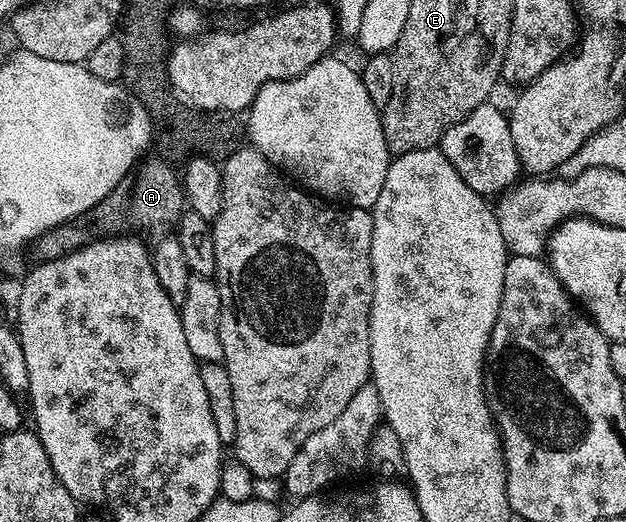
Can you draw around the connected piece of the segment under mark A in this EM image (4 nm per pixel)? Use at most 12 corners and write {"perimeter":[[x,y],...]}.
{"perimeter":[[145,156],[93,209],[39,238],[53,261],[101,237],[171,230],[184,190]]}

